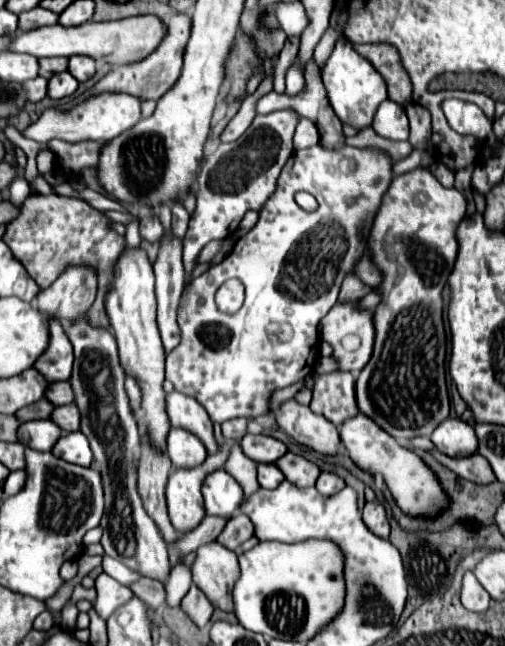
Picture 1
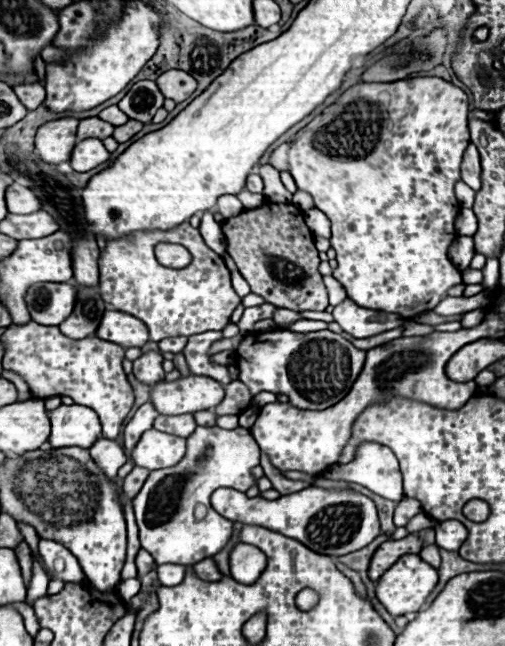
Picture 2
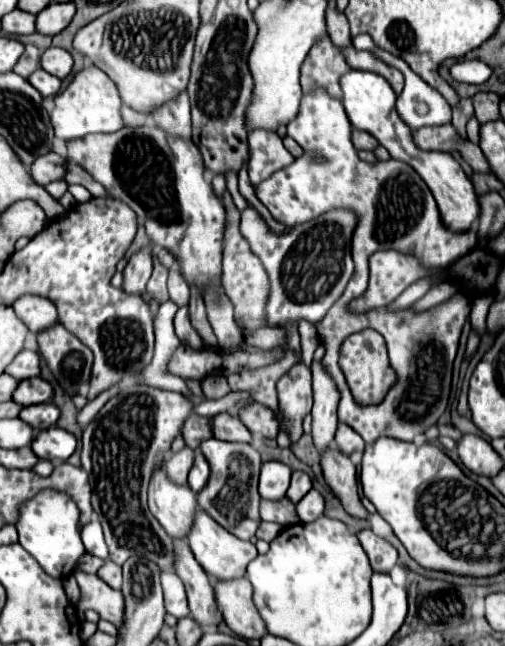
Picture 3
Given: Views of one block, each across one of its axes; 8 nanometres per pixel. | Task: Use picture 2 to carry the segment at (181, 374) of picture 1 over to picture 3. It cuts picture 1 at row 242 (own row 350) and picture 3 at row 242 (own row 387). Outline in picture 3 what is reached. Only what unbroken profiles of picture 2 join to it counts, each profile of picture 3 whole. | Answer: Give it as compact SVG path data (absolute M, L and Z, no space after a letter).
M248 206L242 212L240 232L246 238L246 242L250 244L250 250L254 252L254 256L260 258L260 262L268 274L268 282L270 282L270 294L268 294L268 300L264 306L264 324L266 326L276 328L276 326L286 326L286 324L298 324L300 320L308 320L308 322L316 324L326 316L326 312L342 296L342 292L346 290L346 286L350 282L350 276L354 274L354 262L352 262L350 250L352 250L352 236L354 236L356 224L358 224L358 214L354 210L334 208L304 224L296 224L296 226L288 228L288 232L284 232L284 234L276 234L254 208Z

